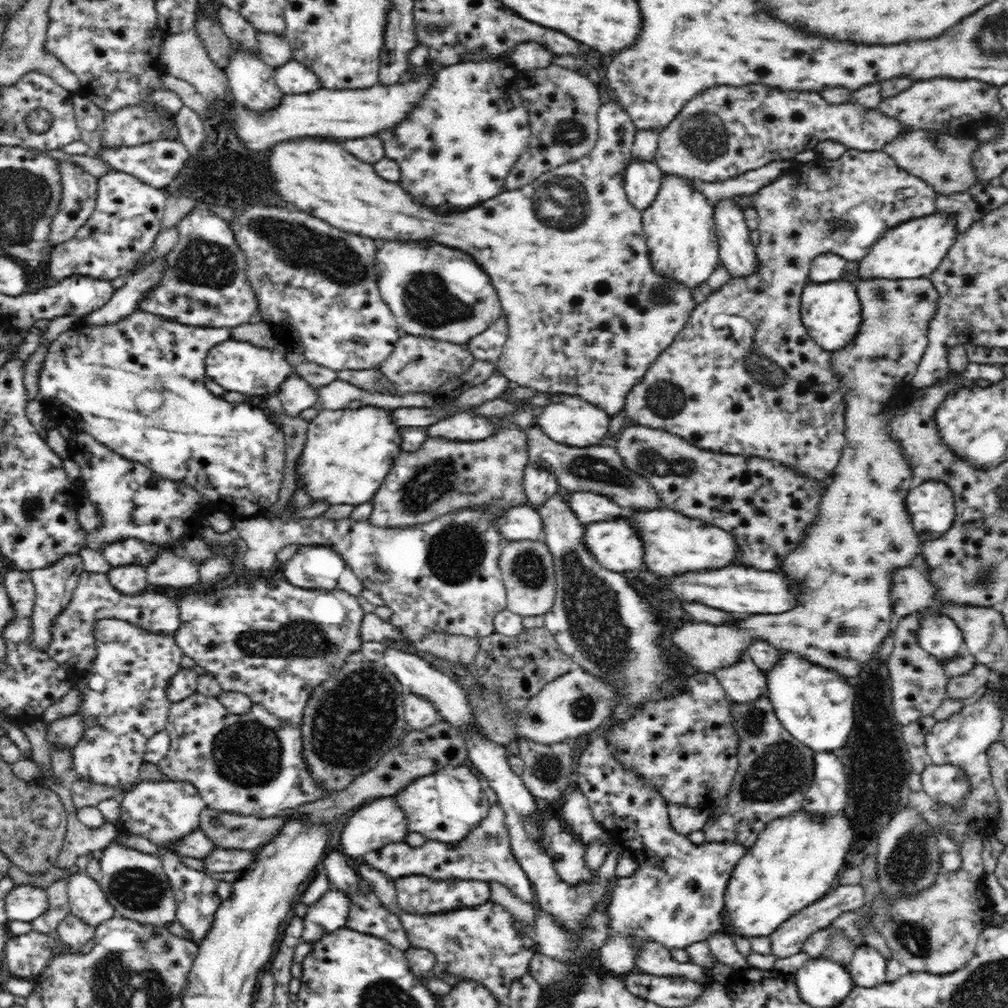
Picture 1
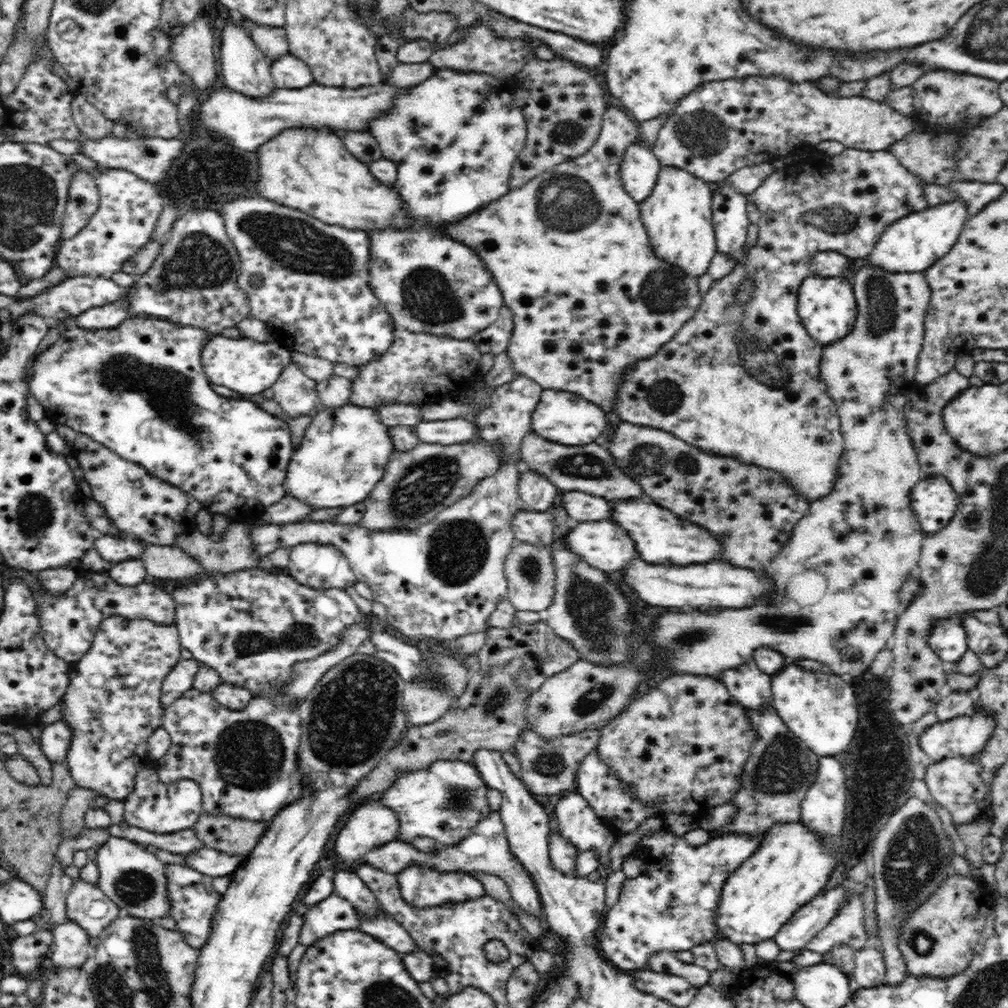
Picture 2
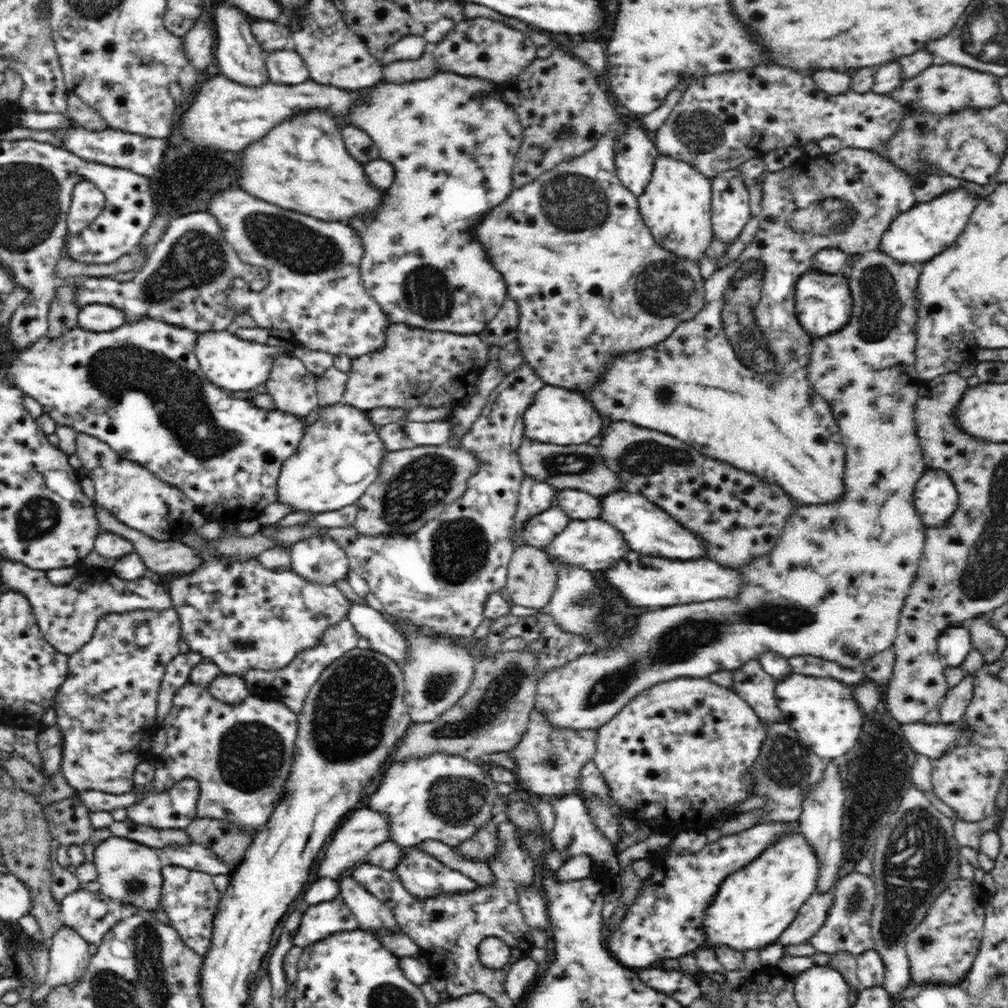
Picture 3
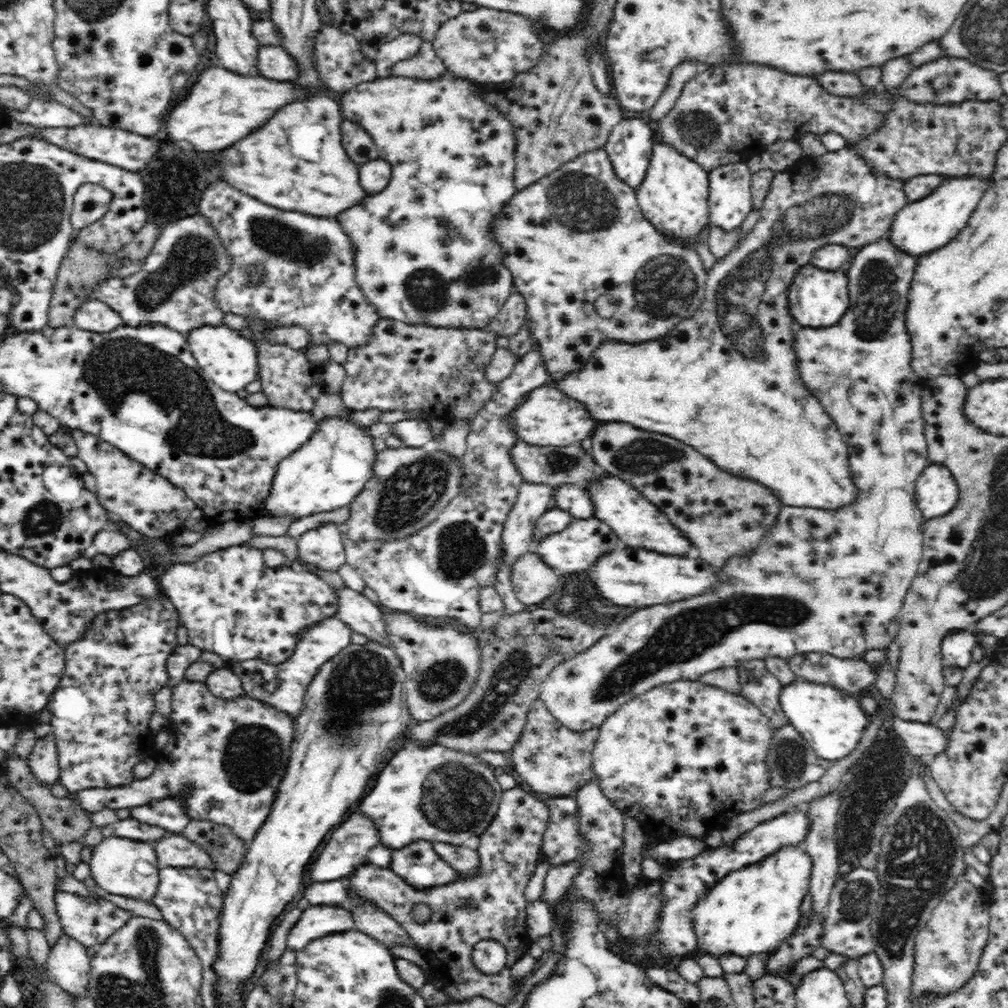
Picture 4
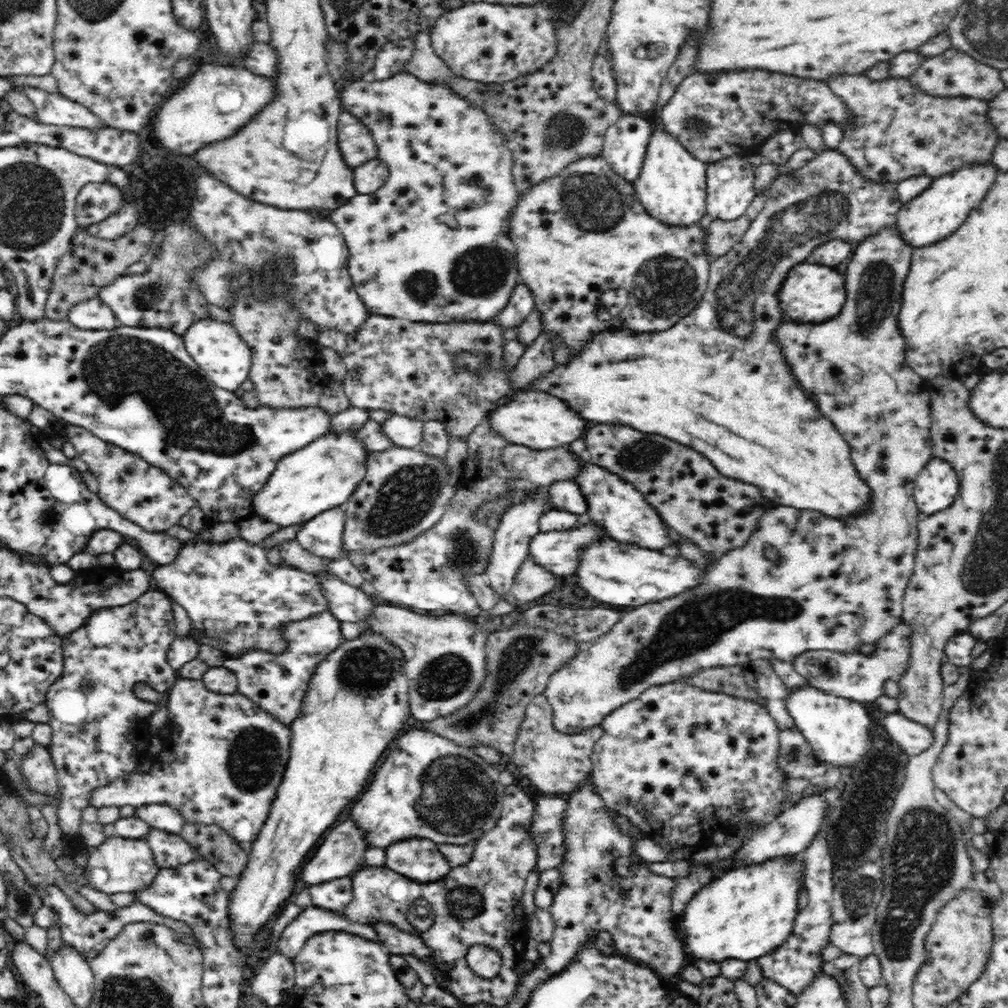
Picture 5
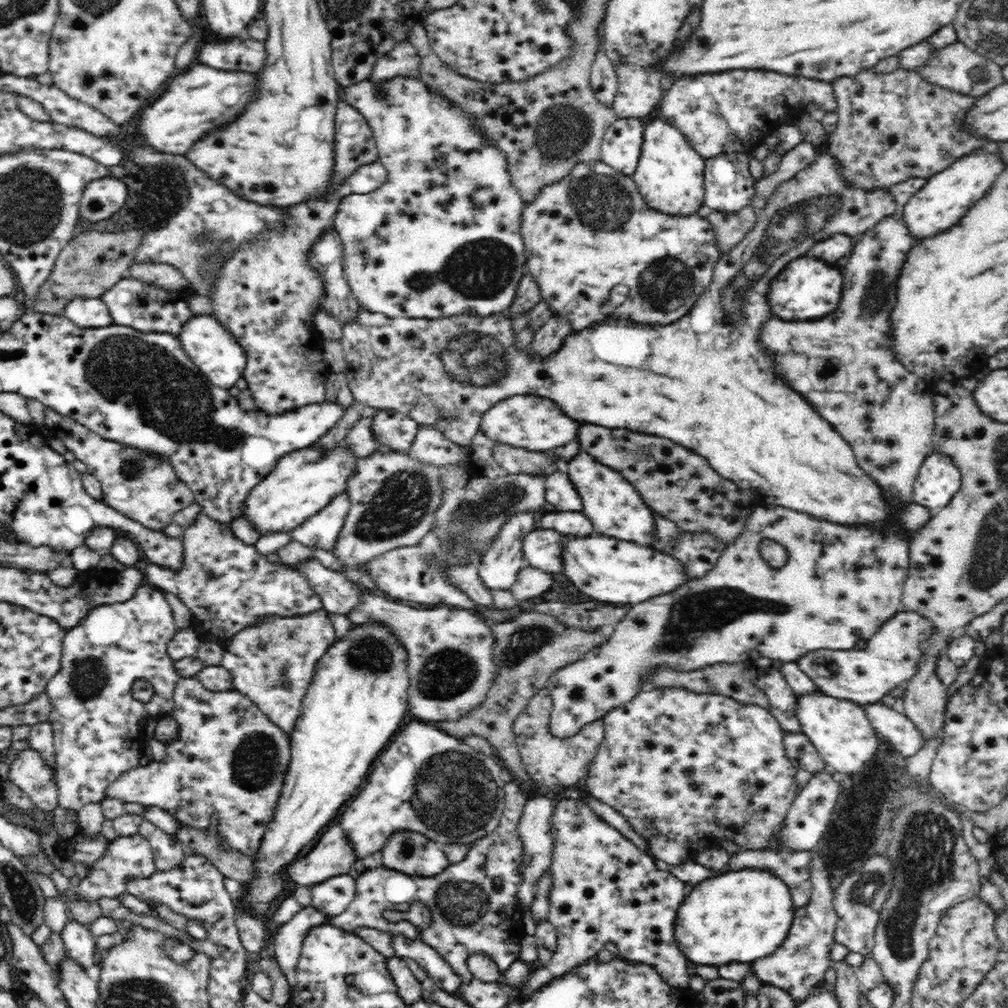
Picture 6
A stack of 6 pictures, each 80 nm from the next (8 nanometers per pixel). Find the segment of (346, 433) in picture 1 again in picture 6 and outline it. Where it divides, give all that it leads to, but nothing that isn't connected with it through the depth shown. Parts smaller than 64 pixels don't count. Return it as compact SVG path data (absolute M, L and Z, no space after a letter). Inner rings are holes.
M344 442L330 451L316 444L285 455L279 459L270 474L252 487L246 499L244 516L262 534L291 532L310 516L326 508L339 494L346 493L348 479L356 472L358 460L360 457L356 457Z

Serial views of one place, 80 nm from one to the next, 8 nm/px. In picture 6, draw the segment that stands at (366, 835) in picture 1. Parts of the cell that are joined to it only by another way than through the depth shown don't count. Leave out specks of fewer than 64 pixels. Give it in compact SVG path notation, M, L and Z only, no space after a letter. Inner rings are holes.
M339 825L328 828L314 850L288 866L288 878L296 884L320 884L333 876L349 874L358 860L351 842Z

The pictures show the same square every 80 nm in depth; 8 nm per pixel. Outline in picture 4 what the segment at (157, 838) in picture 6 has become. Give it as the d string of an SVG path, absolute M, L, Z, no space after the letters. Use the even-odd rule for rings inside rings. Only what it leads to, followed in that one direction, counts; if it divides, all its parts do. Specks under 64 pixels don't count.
M181 833L168 834L157 840L154 848L161 867L198 868L216 872L218 868L209 854Z

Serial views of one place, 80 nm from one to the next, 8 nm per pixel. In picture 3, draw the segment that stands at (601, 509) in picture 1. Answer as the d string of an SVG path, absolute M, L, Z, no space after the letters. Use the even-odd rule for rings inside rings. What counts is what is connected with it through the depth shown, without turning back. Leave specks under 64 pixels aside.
M564 489L559 491L557 502L564 510L570 521L601 519L601 505L599 498L590 492L578 489Z

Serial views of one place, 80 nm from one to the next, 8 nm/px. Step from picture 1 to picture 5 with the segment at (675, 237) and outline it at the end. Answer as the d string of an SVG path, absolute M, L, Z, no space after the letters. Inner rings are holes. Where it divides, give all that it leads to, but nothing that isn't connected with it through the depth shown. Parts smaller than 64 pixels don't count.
M654 130L648 141L640 178L633 183L638 202L664 225L685 227L698 224L707 214L707 165L690 154L675 135Z

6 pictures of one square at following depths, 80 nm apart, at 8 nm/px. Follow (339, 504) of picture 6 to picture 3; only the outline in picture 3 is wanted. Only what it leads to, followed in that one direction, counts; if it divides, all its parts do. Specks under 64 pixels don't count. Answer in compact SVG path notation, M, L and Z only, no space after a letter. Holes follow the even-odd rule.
M312 537L290 546L290 565L312 583L347 581L351 567L346 553L330 537Z

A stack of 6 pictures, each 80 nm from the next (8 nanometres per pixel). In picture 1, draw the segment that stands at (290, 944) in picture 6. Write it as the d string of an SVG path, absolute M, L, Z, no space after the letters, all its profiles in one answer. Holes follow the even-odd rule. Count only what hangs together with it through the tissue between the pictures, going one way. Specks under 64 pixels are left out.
M334 886L308 908L304 923L304 942L313 944L320 941L326 934L335 933L336 930L347 926L350 913L350 896L342 893Z

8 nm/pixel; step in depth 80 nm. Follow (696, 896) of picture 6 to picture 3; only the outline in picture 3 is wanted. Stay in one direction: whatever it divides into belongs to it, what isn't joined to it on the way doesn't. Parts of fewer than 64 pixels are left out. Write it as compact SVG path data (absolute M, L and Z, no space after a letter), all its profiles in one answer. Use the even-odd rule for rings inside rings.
M790 830L782 834L773 844L768 844L767 849L754 858L747 866L736 873L731 873L728 878L720 884L716 898L712 906L706 908L702 929L705 930L706 945L709 948L728 946L738 952L744 950L760 950L766 944L776 943L778 938L787 931L788 926L806 904L812 894L817 893L817 878L820 874L820 860L807 838L800 830Z

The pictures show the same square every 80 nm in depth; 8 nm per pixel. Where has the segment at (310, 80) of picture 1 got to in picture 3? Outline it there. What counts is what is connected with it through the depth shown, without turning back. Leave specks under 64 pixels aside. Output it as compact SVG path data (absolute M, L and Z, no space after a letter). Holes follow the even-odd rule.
M277 50L268 52L265 59L270 81L294 86L310 80L309 70L296 51Z

